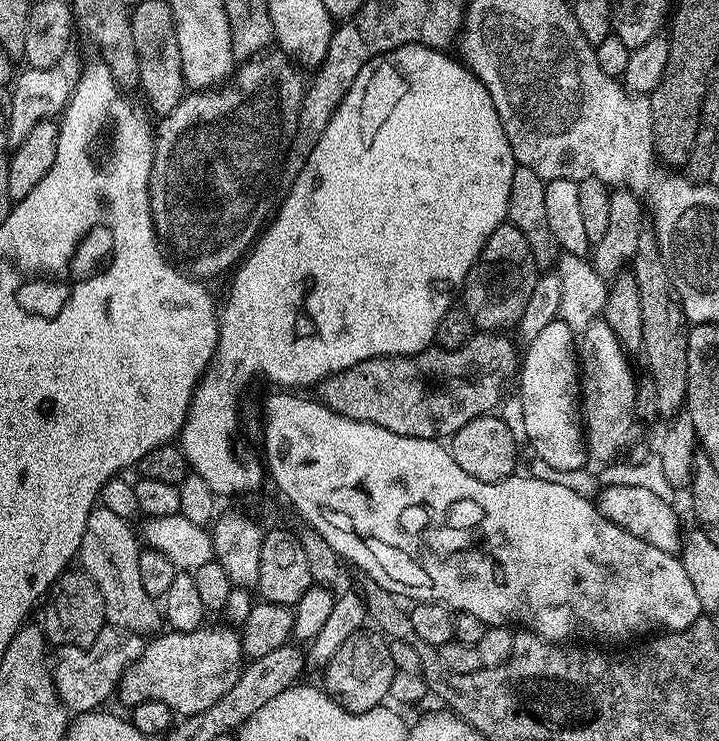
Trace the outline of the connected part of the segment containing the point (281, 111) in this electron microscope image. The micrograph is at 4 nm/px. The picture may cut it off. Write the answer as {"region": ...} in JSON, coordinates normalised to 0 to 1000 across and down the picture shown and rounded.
{"region":[[[373,67],[352,80],[338,82],[324,96],[320,111],[293,121],[263,123],[250,140],[242,143],[242,148],[236,148],[236,154],[221,158],[214,173],[217,206],[211,215],[211,233],[209,235],[209,252],[206,254],[209,283],[211,285],[211,298],[217,306],[217,316],[224,331],[231,336],[232,344],[260,371],[280,381],[289,381],[293,372],[306,372],[316,362],[318,364],[327,363],[341,341],[355,331],[381,281],[381,270],[378,275],[378,252],[382,251],[384,242],[387,244],[391,242],[395,213],[401,209],[401,200],[417,177],[414,159],[417,158],[417,144],[423,140],[423,126],[426,123],[426,103],[423,108],[421,100],[424,101],[394,70]]]}

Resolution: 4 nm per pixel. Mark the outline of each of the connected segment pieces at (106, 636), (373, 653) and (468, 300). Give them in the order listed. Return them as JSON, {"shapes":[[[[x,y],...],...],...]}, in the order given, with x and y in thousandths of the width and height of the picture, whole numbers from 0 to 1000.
{"shapes":[[[[147,845],[122,874],[83,874],[83,892],[71,897],[72,918],[78,922],[78,935],[83,938],[83,945],[96,962],[132,961],[149,951],[145,949],[154,939],[157,943],[172,906],[200,880],[202,868],[202,860],[196,854]]],[[[502,850],[494,853],[459,888],[448,904],[448,927],[465,950],[476,953],[484,961],[508,961],[527,955],[541,943],[542,920],[548,920],[551,900],[542,885],[542,868],[527,852]]],[[[705,300],[695,302],[693,310],[682,316],[643,385],[643,413],[655,424],[658,439],[668,448],[700,449],[716,444],[726,418],[732,418],[732,408],[737,408],[747,371],[743,343],[737,343],[737,327],[732,327],[726,310]]]]}

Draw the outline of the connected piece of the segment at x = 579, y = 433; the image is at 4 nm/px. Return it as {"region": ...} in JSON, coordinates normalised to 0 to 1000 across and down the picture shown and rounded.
{"region":[[[775,430],[765,435],[765,440],[759,440],[754,445],[748,445],[748,456],[733,460],[732,468],[726,475],[726,490],[720,498],[720,520],[723,518],[723,567],[729,571],[729,588],[740,598],[744,619],[754,623],[765,623],[765,629],[771,629],[776,634],[804,634],[814,630],[815,626],[815,595],[812,591],[812,574],[809,571],[809,536],[807,532],[807,493],[804,490],[804,453],[793,445],[793,440],[787,440],[787,435]]]}

